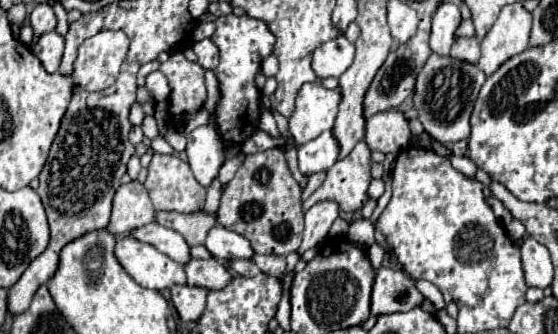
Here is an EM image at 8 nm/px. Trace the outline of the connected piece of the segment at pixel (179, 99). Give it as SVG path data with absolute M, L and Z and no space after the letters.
M170 53L170 59L160 65L160 71L168 77L172 87L168 97L170 121L176 123L186 111L198 111L206 99L204 87L204 69L198 63L192 63L184 53Z

